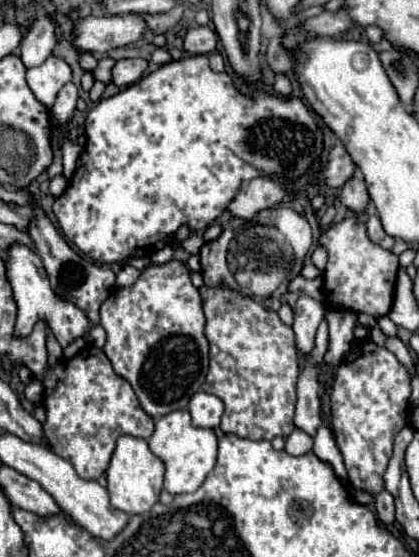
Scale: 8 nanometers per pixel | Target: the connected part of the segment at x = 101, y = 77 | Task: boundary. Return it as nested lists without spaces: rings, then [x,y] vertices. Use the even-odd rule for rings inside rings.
[[[103,58],[99,60],[97,68],[93,71],[94,78],[98,81],[108,84],[112,80],[111,70],[115,64],[113,58]]]

